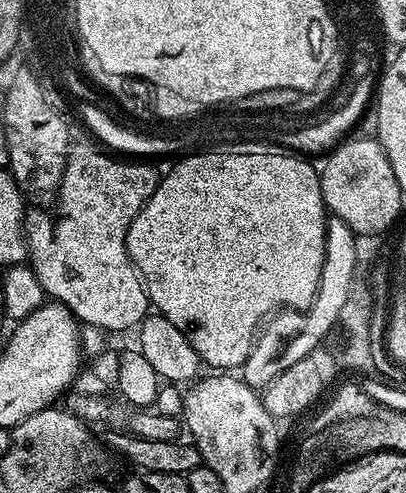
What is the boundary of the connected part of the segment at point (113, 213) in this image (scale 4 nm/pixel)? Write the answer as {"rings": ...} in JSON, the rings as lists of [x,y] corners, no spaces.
{"rings":[[[70,147],[61,182],[55,189],[57,212],[61,217],[52,220],[45,212],[26,211],[25,247],[27,263],[32,268],[35,278],[39,278],[39,284],[43,286],[46,297],[63,305],[82,325],[112,334],[125,332],[128,328],[136,329],[151,312],[145,285],[142,284],[137,269],[129,261],[127,230],[141,207],[157,189],[159,172],[149,165],[152,163],[134,162],[129,158],[118,158],[116,155],[101,152],[96,152],[93,148]]]}

